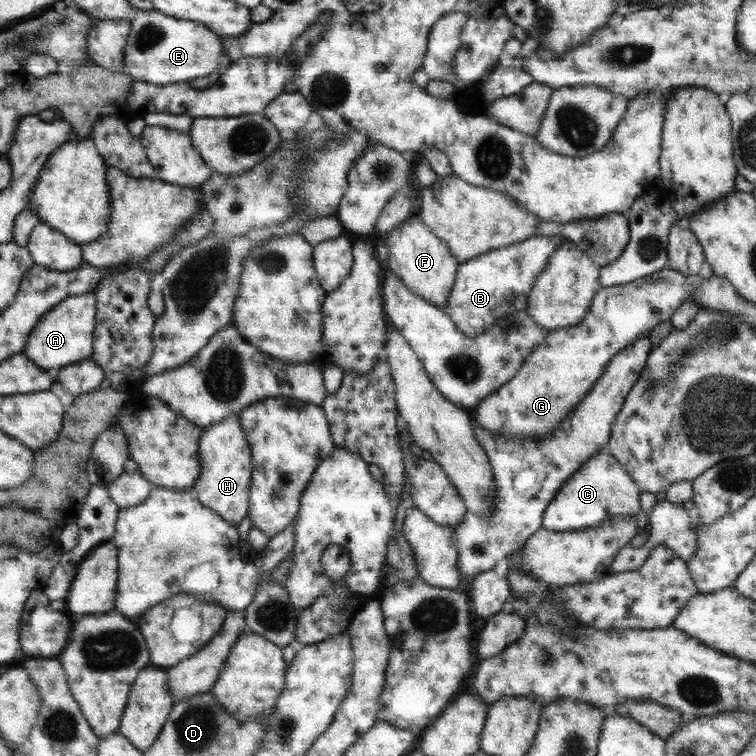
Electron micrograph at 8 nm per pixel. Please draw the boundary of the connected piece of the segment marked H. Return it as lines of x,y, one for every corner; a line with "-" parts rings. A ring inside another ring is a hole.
228,414
224,420
203,427
200,433
199,458
200,475
191,491
204,507
214,510
230,526
238,527
249,510
252,478
252,450
240,426
238,415

